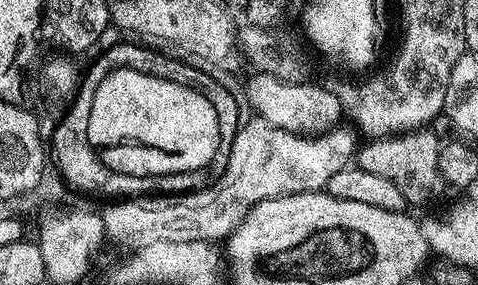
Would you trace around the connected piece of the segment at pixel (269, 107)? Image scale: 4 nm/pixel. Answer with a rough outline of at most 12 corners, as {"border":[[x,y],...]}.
{"border":[[256,71],[257,118],[302,137],[341,124],[339,96]]}

